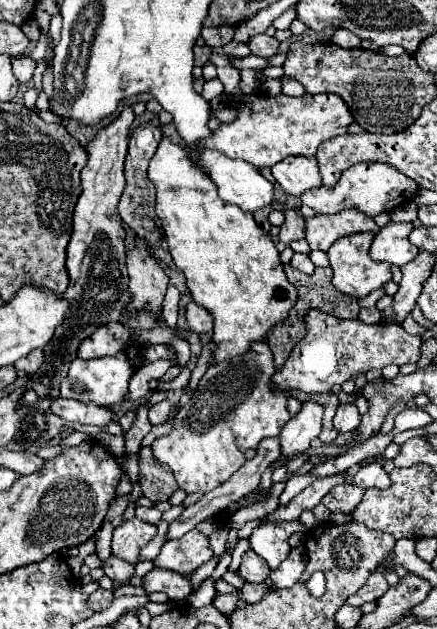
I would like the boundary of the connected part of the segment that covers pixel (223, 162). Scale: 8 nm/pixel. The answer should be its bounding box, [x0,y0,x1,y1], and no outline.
[196,149,274,213]

